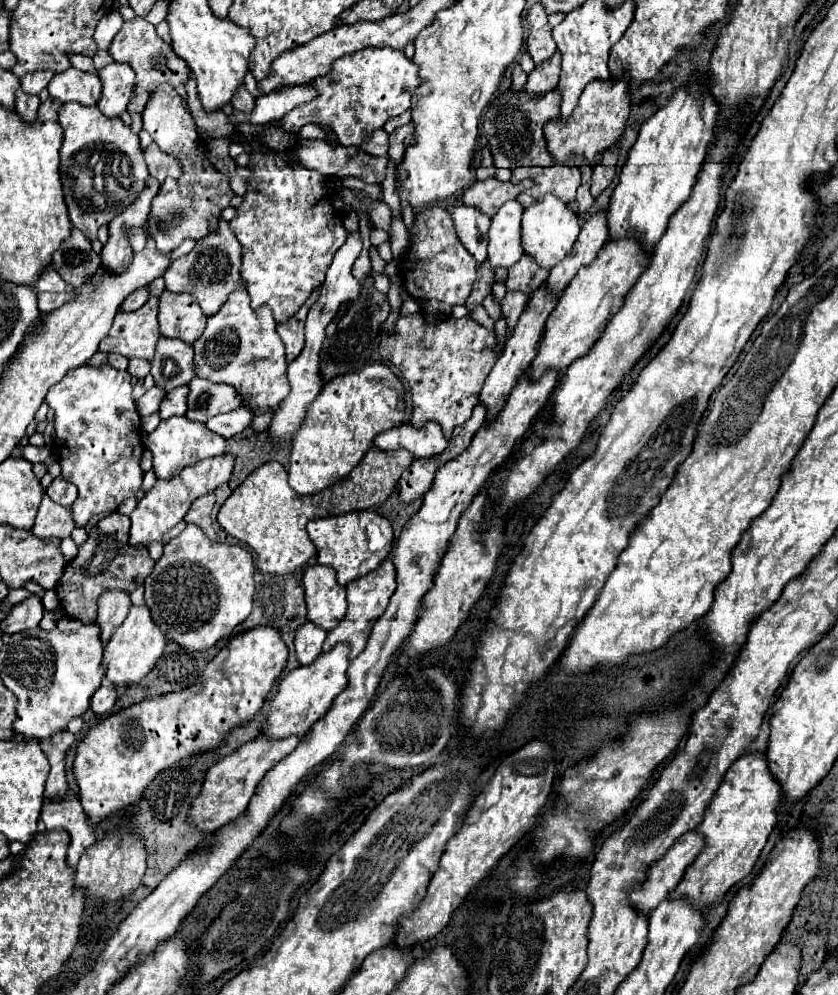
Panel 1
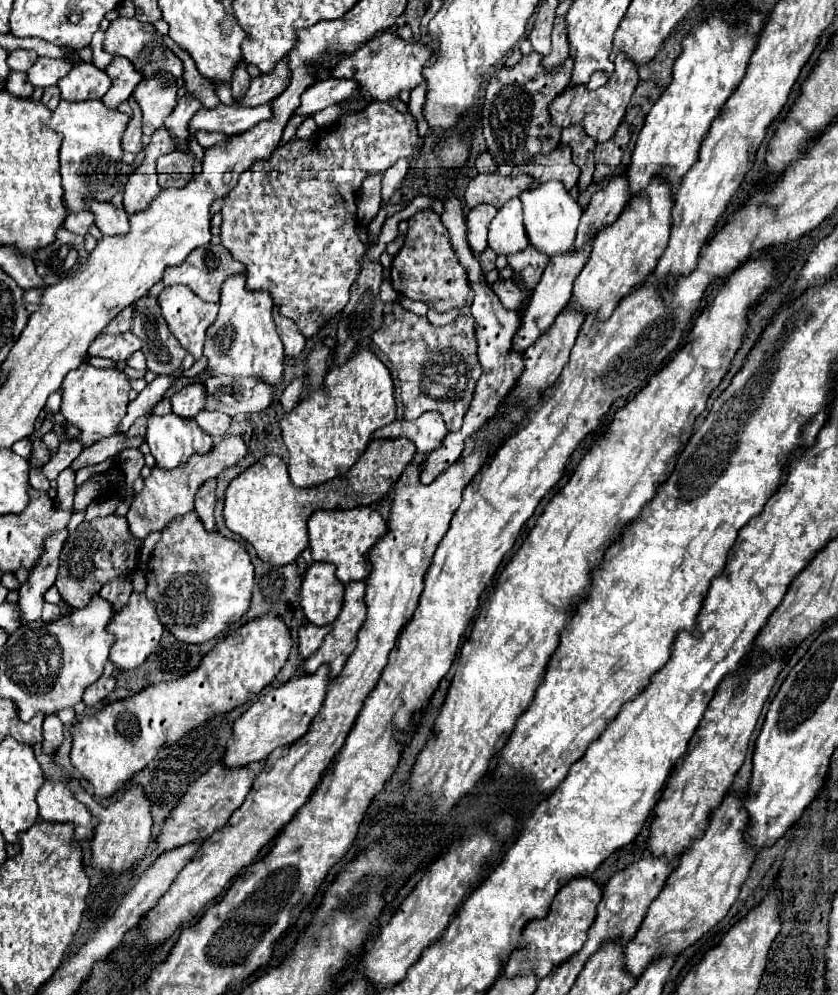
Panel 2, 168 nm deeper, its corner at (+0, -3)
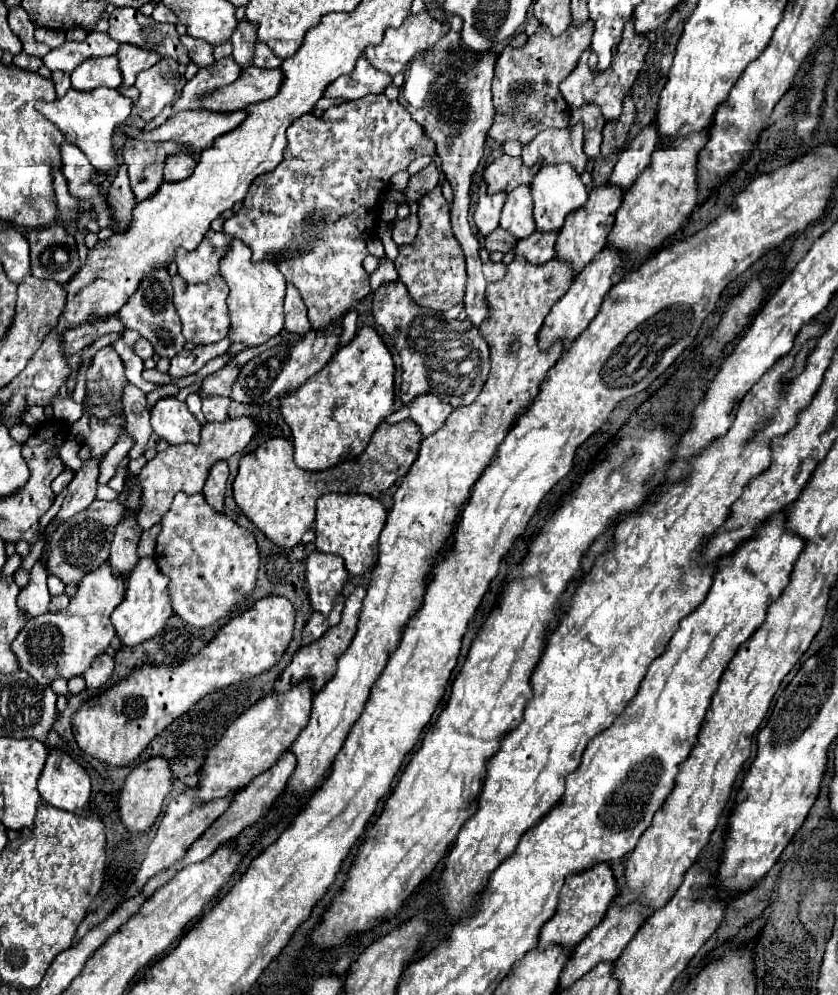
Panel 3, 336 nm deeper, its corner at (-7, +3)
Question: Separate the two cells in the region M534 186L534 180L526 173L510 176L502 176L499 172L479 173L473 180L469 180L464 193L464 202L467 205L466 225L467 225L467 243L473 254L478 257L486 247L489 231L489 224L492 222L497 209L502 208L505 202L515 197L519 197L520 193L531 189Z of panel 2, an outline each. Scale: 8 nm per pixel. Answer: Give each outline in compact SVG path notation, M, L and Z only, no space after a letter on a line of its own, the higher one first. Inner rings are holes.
M499 172L479 173L473 180L469 180L464 193L464 202L468 209L478 204L492 204L496 209L502 208L505 202L520 193L531 189L534 180L526 173L502 176Z
M478 204L466 210L467 243L476 257L488 247L489 224L496 214L497 209L492 204Z

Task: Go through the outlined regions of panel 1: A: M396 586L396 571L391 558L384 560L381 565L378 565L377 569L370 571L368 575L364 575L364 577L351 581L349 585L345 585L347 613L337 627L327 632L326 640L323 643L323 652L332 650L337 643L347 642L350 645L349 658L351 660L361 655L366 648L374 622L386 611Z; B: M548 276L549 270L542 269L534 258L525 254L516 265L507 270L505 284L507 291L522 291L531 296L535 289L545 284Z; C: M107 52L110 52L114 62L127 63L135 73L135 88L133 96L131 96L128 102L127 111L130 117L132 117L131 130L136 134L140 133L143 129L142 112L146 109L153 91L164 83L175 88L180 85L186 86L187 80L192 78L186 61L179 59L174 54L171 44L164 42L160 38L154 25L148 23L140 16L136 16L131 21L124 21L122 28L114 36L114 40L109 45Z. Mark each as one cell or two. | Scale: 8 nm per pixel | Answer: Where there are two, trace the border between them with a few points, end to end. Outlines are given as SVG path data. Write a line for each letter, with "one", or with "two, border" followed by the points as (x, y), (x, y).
A: one
B: one
C: one

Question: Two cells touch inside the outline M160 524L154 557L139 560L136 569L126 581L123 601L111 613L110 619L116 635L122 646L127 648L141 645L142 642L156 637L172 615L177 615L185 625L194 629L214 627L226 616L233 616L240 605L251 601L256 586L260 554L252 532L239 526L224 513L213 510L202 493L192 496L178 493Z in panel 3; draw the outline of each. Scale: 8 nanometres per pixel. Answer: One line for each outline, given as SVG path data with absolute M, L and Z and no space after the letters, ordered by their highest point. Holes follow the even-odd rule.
M178 493L160 524L154 559L158 570L169 578L168 594L174 615L181 618L185 625L194 629L209 629L226 616L233 616L240 605L251 601L260 566L260 554L250 530L242 528L224 513L213 510L202 493L192 496Z
M154 557L139 560L136 569L126 581L123 601L117 605L110 617L122 646L132 648L141 645L142 642L156 637L156 634L161 633L161 630L164 629L169 617L174 615L172 606L170 606L168 582L169 578L158 570Z

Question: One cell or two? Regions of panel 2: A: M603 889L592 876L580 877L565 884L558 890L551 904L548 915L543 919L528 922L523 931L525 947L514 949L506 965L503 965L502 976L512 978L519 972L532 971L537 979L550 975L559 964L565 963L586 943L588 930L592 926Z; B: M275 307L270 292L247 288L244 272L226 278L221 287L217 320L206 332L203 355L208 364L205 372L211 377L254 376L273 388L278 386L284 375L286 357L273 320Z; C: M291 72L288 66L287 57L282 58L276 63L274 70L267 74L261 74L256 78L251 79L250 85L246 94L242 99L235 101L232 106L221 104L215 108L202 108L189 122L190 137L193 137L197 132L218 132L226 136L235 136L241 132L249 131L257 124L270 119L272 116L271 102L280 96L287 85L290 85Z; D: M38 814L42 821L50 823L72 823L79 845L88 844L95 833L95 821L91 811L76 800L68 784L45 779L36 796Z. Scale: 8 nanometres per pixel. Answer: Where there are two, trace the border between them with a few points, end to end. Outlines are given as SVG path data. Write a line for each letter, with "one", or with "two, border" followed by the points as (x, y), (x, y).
A: one
B: one
C: two, border (270, 103), (253, 106), (234, 104)
D: one

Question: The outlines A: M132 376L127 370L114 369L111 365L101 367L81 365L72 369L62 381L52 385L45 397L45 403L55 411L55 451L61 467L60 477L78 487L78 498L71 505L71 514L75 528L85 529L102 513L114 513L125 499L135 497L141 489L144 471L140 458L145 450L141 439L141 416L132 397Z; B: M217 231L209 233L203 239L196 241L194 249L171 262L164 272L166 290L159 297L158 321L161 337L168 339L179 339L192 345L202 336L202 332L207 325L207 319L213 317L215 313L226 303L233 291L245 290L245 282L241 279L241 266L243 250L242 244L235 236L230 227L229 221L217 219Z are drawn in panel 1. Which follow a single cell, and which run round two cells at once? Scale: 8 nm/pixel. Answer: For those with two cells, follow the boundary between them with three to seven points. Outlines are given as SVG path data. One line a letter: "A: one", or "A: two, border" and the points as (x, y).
A: one
B: two, border (166, 290), (171, 292), (188, 292), (193, 296), (201, 310), (209, 317)

